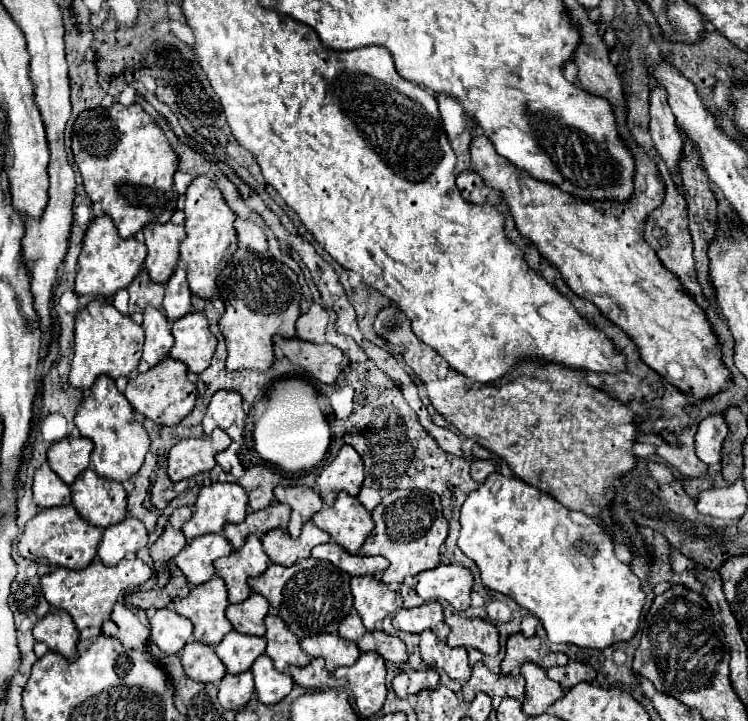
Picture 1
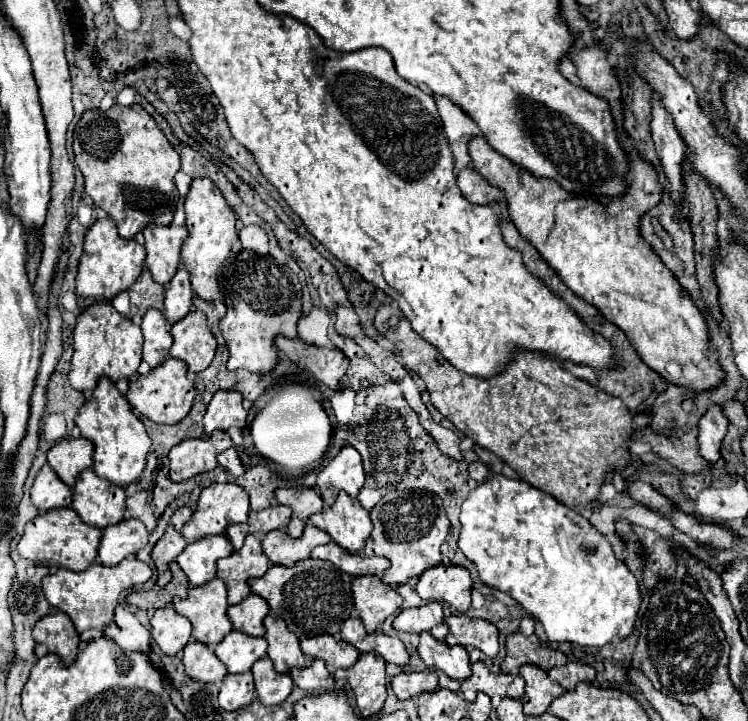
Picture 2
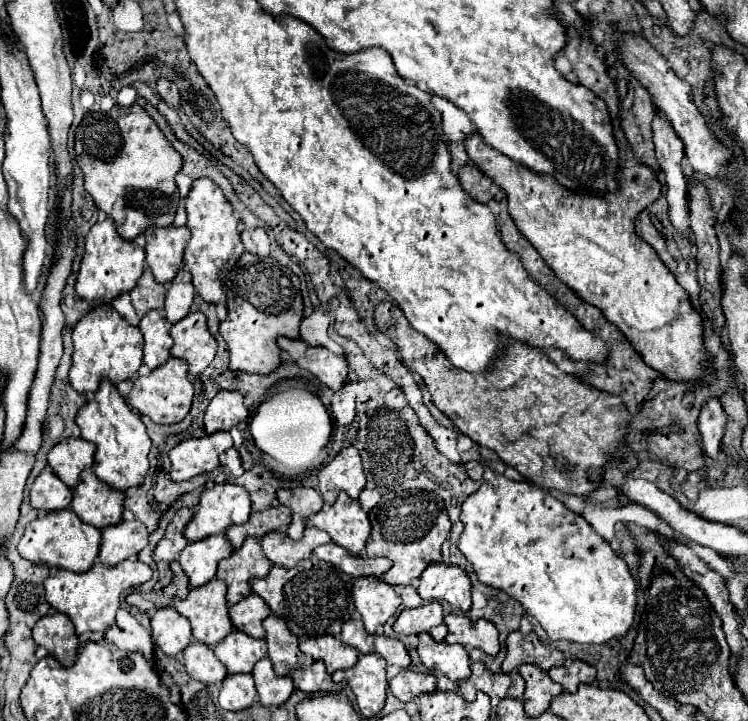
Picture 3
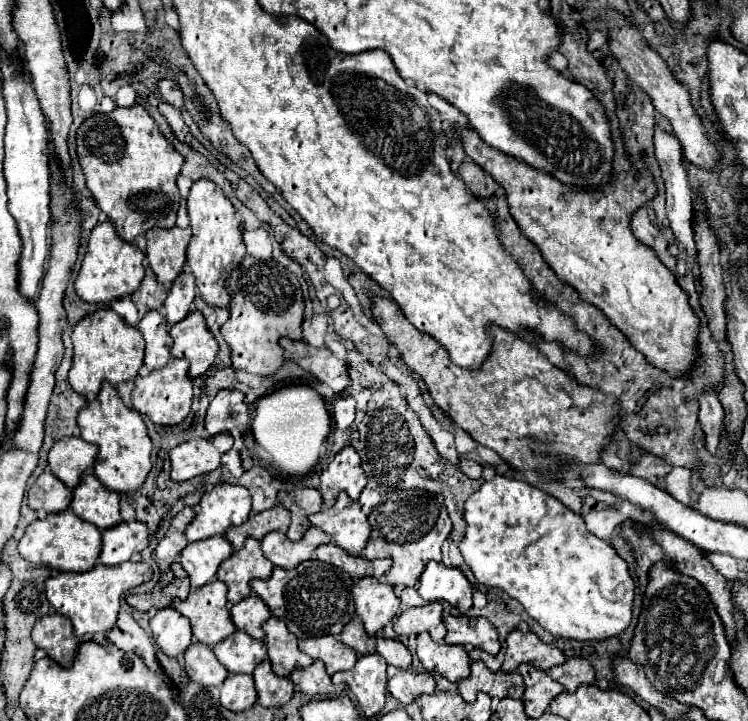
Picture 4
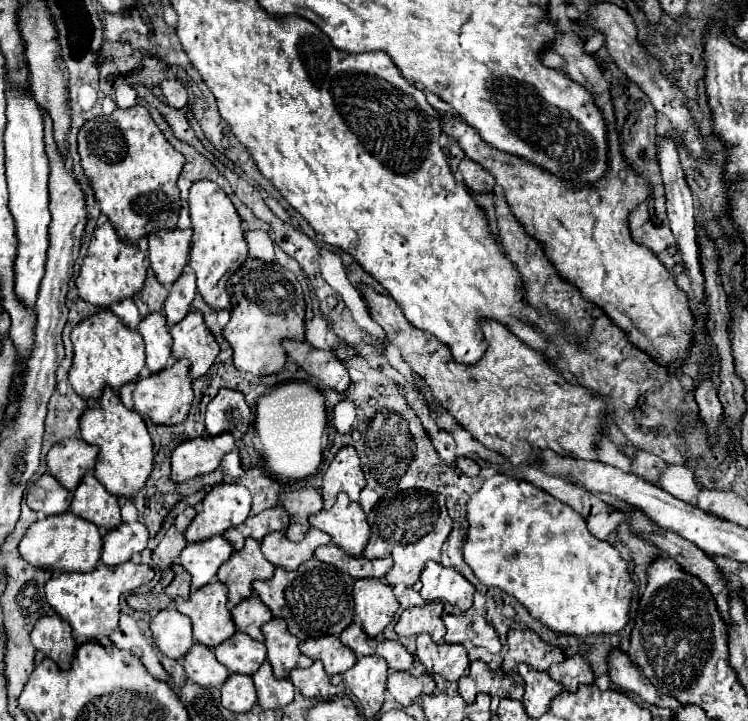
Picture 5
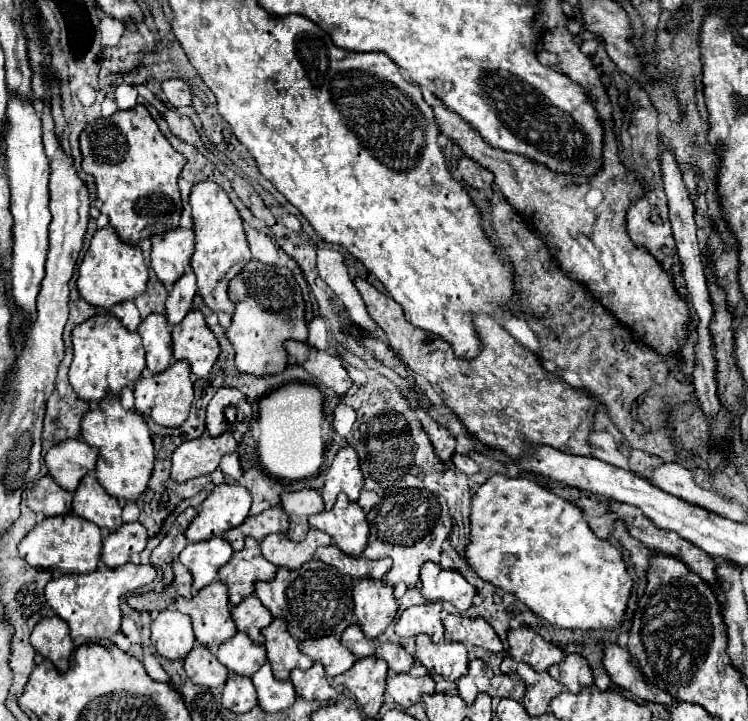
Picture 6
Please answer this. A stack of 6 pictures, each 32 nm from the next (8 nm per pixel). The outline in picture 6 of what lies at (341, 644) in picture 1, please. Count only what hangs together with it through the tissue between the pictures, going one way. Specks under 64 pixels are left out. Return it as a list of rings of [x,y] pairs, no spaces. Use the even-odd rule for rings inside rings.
[[[336,636],[304,640],[300,642],[300,652],[310,656],[314,662],[322,662],[328,678],[350,670],[356,662],[356,656],[352,656],[352,652],[348,652],[348,648],[344,648]]]

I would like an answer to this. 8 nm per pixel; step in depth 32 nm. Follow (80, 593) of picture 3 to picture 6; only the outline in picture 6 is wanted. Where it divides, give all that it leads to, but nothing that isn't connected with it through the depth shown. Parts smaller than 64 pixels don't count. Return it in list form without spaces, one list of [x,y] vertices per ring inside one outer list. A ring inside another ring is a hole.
[[[124,564],[120,568],[98,568],[90,574],[60,574],[46,584],[46,602],[54,612],[68,622],[70,634],[74,640],[82,638],[88,642],[98,642],[100,638],[110,638],[120,630],[122,610],[118,608],[120,598],[132,594],[134,590],[150,584],[156,578],[154,566],[142,564]]]

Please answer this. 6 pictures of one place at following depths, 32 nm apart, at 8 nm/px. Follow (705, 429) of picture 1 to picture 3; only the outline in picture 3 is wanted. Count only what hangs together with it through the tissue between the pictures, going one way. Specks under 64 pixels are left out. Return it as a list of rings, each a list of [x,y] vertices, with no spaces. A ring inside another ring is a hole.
[[[708,400],[700,412],[698,428],[702,434],[702,452],[708,458],[716,458],[720,450],[720,440],[726,428],[726,414],[718,400]]]

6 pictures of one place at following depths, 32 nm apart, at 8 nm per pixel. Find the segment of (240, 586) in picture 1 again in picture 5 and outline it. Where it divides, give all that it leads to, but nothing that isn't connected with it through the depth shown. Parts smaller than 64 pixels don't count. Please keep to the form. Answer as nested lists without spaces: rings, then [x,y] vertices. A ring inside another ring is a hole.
[[[248,538],[244,548],[234,552],[218,570],[218,580],[228,586],[230,604],[252,594],[252,580],[268,580],[274,574],[274,564],[268,562],[260,550],[260,542]]]

